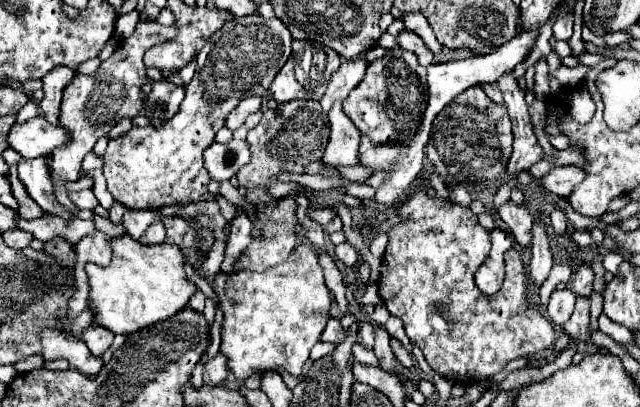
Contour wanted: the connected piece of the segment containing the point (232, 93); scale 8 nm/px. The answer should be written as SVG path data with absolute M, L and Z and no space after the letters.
M243 16L227 22L219 32L215 32L203 50L197 54L197 72L193 80L185 86L185 100L179 112L161 128L155 126L133 126L125 136L119 136L109 142L109 148L101 156L103 160L103 174L107 180L107 190L113 194L115 202L123 204L125 208L135 210L149 210L149 208L163 208L169 204L189 204L199 202L207 194L207 184L211 182L209 172L203 166L203 150L215 140L215 134L229 112L247 96L263 96L283 68L287 58L291 56L291 34L279 18L263 18L263 16Z

